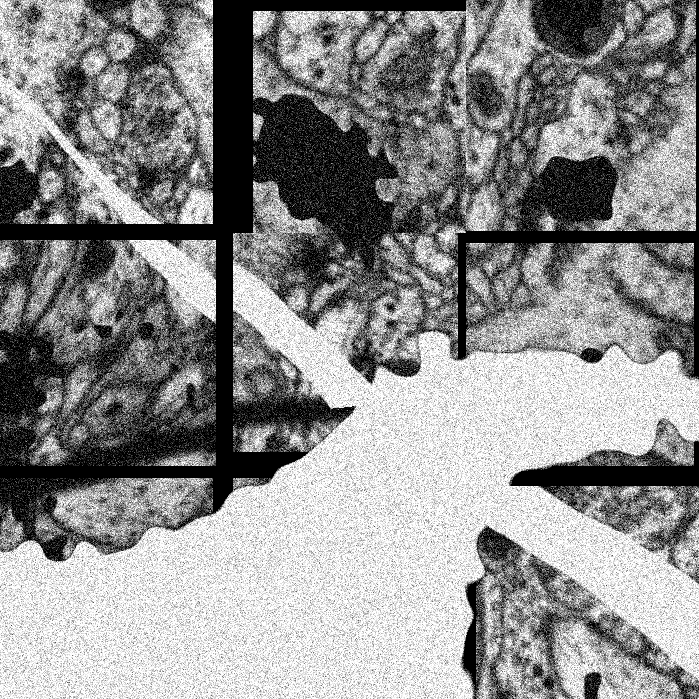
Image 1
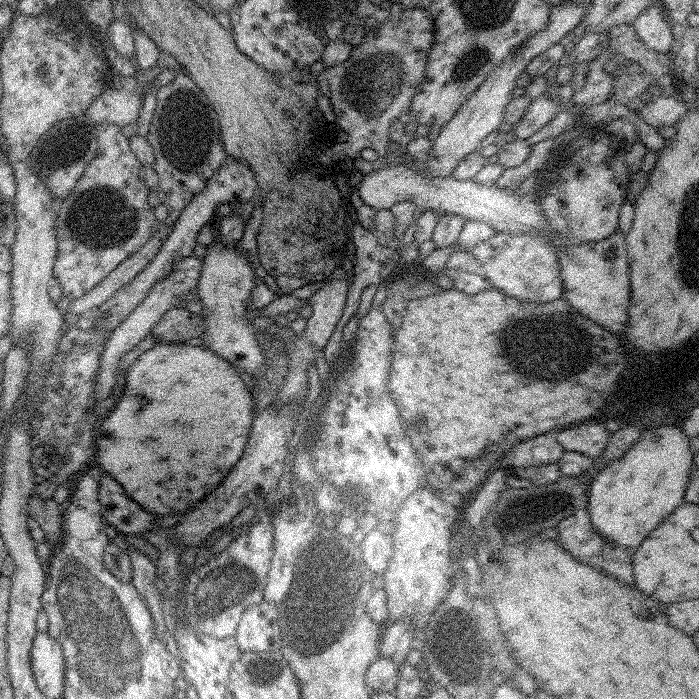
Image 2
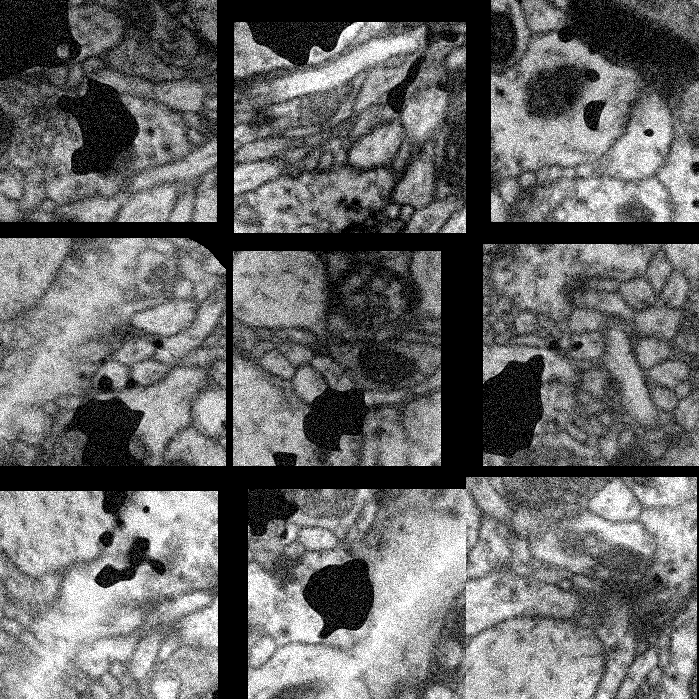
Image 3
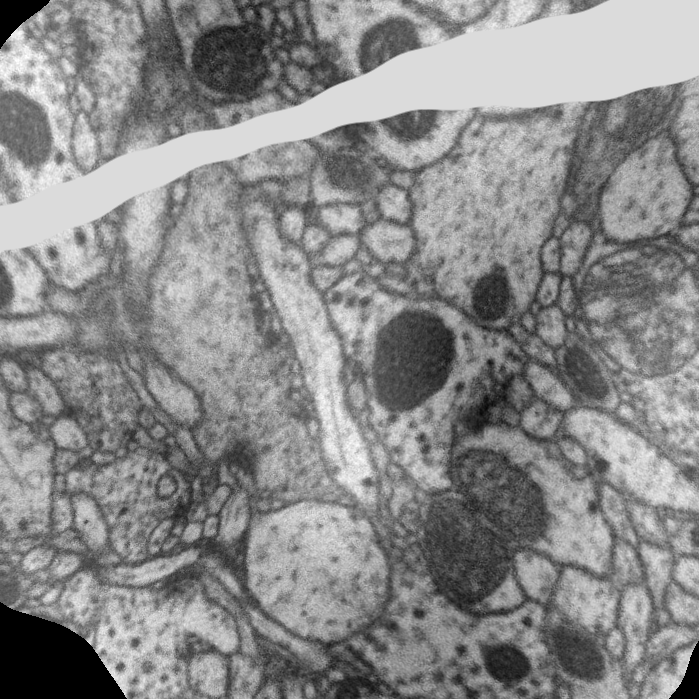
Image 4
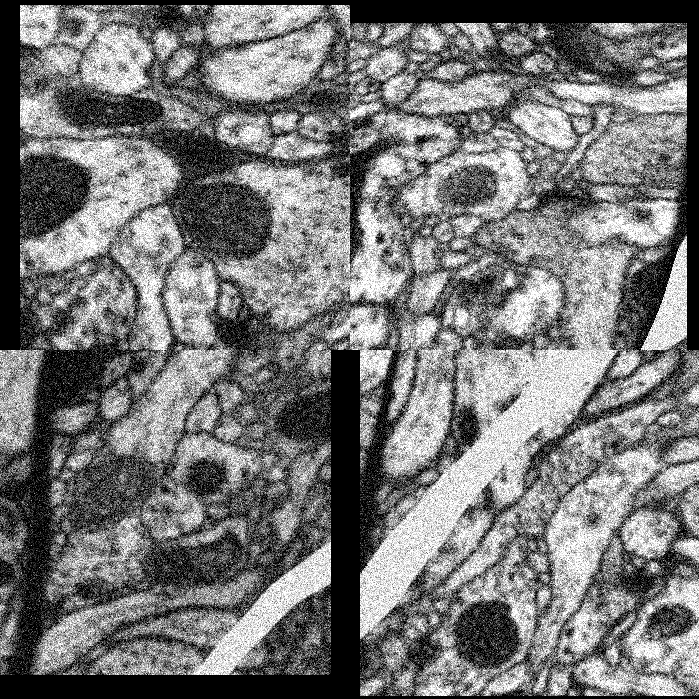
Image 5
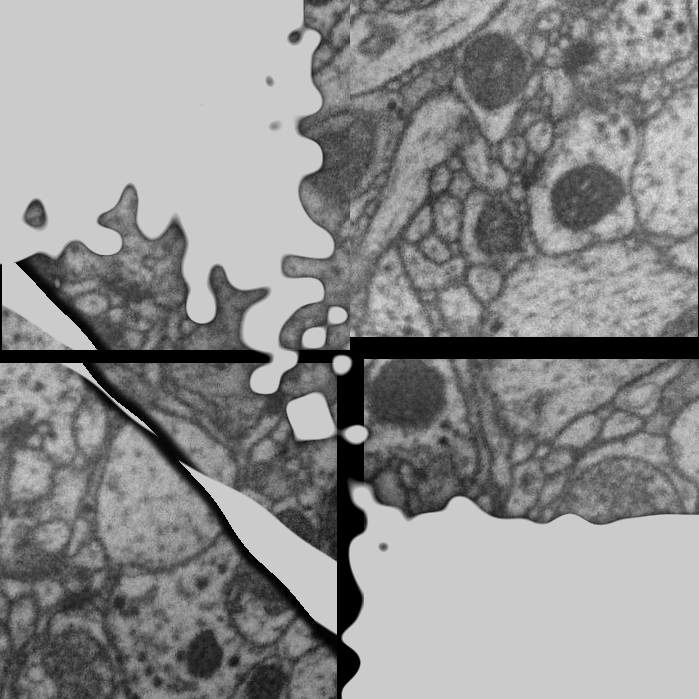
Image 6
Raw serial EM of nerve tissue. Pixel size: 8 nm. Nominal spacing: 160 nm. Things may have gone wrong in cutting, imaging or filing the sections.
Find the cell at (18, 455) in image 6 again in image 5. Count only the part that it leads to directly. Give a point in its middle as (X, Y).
(644, 534)

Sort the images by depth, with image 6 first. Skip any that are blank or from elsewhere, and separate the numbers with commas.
6, 4, 1, 3, 2, 5

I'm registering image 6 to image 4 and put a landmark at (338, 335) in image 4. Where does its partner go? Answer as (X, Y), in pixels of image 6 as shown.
(365, 299)

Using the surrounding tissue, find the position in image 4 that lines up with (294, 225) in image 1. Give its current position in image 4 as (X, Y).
(209, 364)

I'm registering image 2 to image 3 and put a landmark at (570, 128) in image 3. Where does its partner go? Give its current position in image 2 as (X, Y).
(670, 231)

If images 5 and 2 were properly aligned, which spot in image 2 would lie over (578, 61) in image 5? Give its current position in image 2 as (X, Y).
(410, 259)

